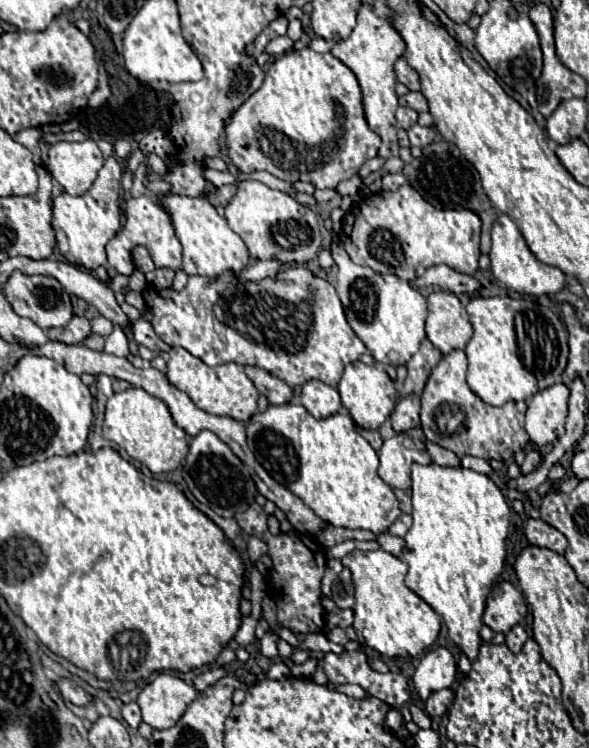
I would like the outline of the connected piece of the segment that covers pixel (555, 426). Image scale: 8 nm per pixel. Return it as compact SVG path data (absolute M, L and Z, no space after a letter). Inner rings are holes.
M553 384L529 400L525 430L535 446L547 446L565 434L569 388Z

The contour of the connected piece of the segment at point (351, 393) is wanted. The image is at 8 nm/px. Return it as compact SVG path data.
M359 360L345 366L343 378L341 378L337 390L341 394L343 406L351 414L353 422L365 430L377 430L391 416L391 412L397 404L397 398L399 398L397 390L395 390L395 382L389 378L389 374L381 366L367 366Z

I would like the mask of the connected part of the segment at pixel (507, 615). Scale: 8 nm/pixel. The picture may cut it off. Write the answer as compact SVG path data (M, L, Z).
M497 582L489 594L483 622L493 628L505 628L505 634L527 616L527 602L511 582Z

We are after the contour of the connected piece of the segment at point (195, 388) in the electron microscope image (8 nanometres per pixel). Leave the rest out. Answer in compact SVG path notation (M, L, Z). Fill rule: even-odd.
M171 348L167 362L167 378L173 386L177 386L181 392L185 392L197 408L217 414L217 416L231 416L243 424L251 420L251 416L257 412L257 398L259 392L255 384L245 374L243 366L235 362L225 362L221 366L207 366L193 354L189 354L185 348Z

